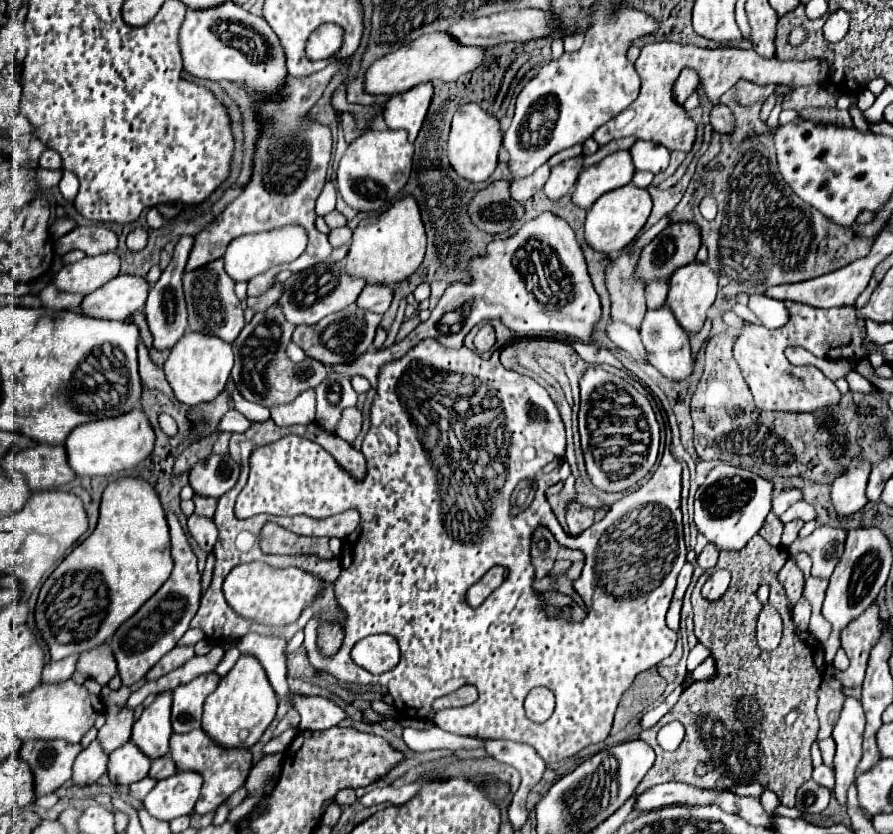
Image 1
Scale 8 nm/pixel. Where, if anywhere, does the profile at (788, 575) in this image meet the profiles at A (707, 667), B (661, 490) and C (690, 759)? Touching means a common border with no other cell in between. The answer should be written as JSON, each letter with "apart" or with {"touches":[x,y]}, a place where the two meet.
{"A":"apart","B":"apart","C":{"touches":[784,589]}}

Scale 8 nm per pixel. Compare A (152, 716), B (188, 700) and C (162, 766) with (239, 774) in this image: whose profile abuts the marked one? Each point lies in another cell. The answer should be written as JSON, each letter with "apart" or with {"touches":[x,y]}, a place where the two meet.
{"A":{"touches":[169,743]},"B":{"touches":[187,731]},"C":{"touches":[173,761]}}

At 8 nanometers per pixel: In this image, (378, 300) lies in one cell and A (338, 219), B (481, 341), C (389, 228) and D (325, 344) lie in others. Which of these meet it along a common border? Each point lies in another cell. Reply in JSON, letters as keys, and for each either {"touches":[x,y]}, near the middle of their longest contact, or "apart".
{"A":"apart","B":"apart","C":{"touches":[381,284]},"D":{"touches":[367,310]}}

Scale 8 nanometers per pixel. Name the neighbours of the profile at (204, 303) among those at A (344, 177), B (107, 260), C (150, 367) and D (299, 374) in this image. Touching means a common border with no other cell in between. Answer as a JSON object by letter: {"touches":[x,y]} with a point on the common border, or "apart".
{"A":"apart","B":"apart","C":"apart","D":{"touches":[239,333]}}

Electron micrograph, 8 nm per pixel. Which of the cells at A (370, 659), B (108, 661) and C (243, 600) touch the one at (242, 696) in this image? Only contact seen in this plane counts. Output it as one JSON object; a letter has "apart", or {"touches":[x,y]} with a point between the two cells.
{"A":"apart","B":"apart","C":"apart"}

